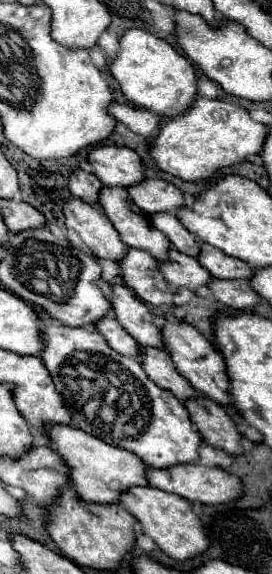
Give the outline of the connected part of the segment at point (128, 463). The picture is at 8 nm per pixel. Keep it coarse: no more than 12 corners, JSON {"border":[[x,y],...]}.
{"border":[[67,425],[49,441],[85,501],[113,505],[149,487],[135,453]]}

